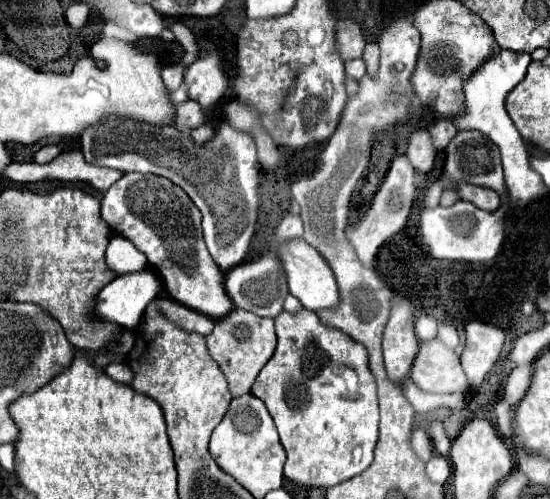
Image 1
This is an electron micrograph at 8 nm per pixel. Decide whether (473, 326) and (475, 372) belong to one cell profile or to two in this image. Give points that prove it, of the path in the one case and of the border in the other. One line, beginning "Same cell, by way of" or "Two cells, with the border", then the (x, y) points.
Same cell, by way of (478, 349)

